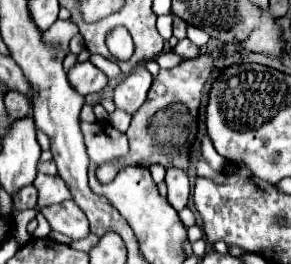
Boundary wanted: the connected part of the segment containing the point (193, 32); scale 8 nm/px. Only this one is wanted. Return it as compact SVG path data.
M188 26L188 40L190 40L194 46L202 48L202 46L210 40L210 36L208 36L204 30L196 28L196 26Z

